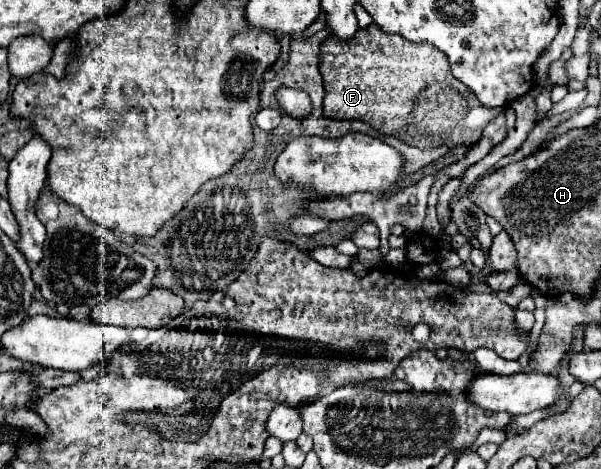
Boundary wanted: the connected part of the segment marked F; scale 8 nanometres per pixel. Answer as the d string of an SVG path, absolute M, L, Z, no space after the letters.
M369 24L367 28L359 28L355 32L355 38L339 40L333 34L321 44L319 50L319 72L325 86L325 98L323 98L323 114L327 118L335 120L363 120L371 124L375 130L383 134L391 134L399 140L403 140L409 146L419 148L431 148L431 146L443 146L449 140L457 140L459 144L475 144L483 128L501 114L501 110L485 108L467 86L463 86L449 68L447 56L431 46L429 42L411 44L405 38L399 38L397 34L385 34L375 24Z

